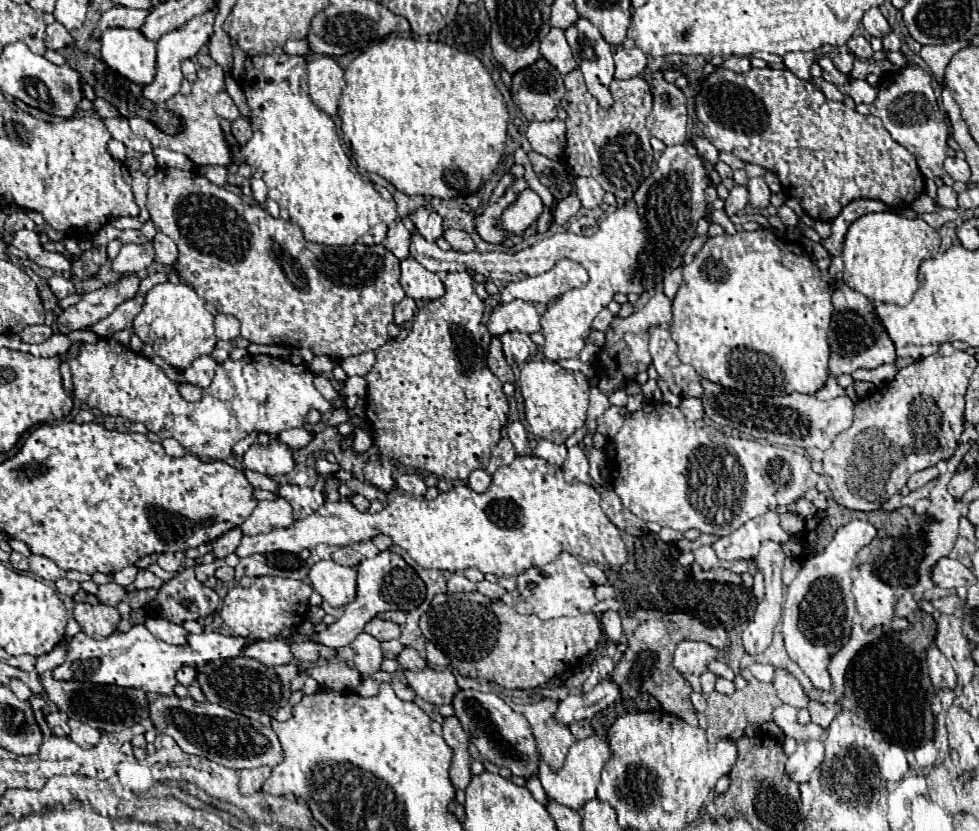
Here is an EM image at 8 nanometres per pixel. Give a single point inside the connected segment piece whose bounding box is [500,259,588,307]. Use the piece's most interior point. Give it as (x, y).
(543, 289)

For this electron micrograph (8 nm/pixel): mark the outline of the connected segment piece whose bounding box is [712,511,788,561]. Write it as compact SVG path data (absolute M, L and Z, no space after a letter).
M768 513L762 517L756 517L742 525L732 535L720 537L712 543L712 549L716 551L718 559L722 561L736 561L736 559L750 559L758 555L760 543L772 539L780 545L788 541L788 533L778 523L778 513Z

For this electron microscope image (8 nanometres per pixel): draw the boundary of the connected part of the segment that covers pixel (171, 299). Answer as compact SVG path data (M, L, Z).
M170 281L156 285L146 293L146 303L134 319L134 333L176 369L190 367L200 355L210 355L218 341L214 335L214 317L206 309L204 299L200 299L186 283L174 285Z

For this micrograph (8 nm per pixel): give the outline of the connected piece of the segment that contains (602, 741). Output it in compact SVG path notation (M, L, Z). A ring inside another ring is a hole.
M588 737L582 741L576 741L566 755L566 763L560 771L552 771L548 767L548 763L540 761L540 773L538 779L542 781L548 797L556 799L560 805L566 805L570 809L582 809L586 801L596 797L596 785L600 783L600 771L604 767L604 763L610 759L610 745L606 741L606 737Z

